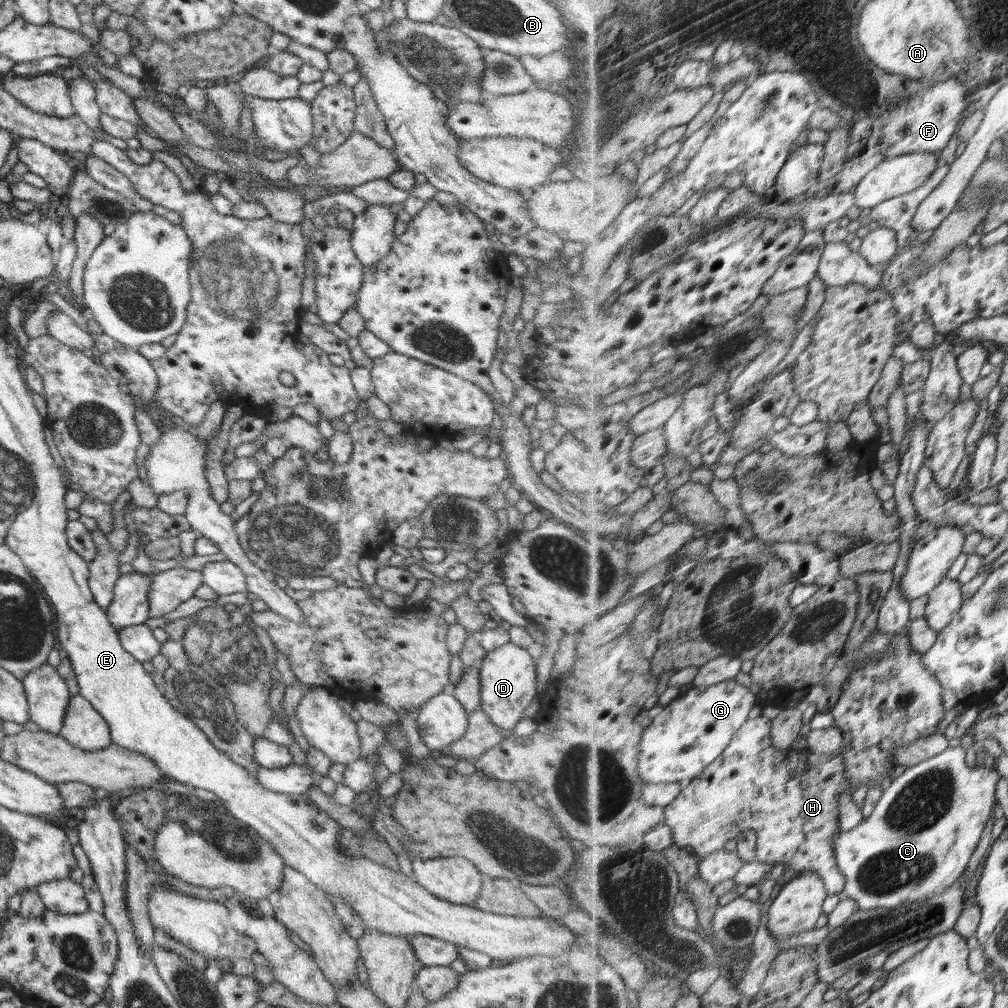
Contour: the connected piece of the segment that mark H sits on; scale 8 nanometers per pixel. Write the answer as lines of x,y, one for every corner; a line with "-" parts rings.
760,715
749,722
738,732
726,753
715,760
697,779
685,785
682,794
666,807
665,823
671,826
675,842
683,849
690,850
699,858
726,848
730,840
737,840
745,830
755,830
759,836
756,861
784,862
786,871
792,869
795,876
807,872
817,872
825,878
829,894
843,894
849,879
838,866
835,838
840,830
840,796
852,794
856,788
847,779
844,749
841,754
816,754
812,750
800,752
792,747
782,750
774,744
773,720

